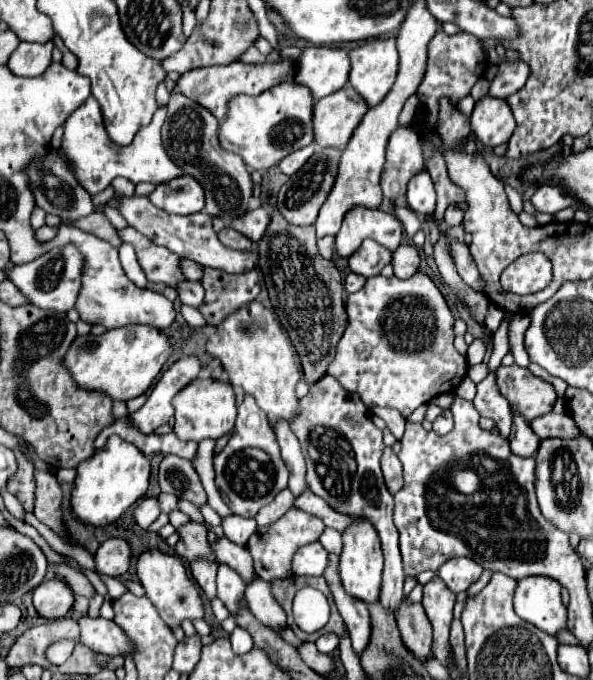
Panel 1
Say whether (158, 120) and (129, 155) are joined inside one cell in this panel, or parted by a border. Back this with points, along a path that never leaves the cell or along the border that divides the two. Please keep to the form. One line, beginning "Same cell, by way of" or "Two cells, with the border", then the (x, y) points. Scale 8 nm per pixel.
Same cell, by way of (149, 143)

